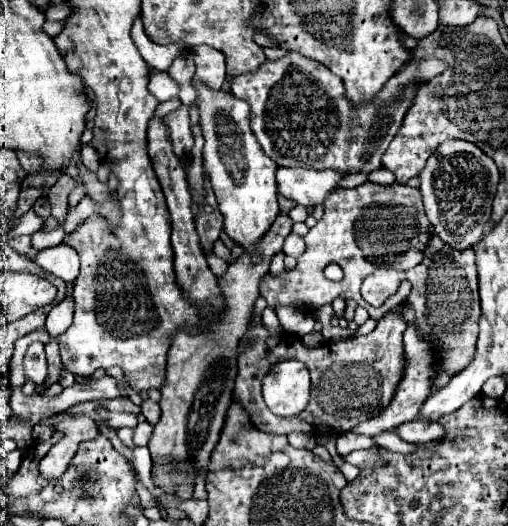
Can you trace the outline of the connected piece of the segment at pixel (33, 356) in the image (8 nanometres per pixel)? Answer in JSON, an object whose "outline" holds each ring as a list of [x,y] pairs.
{"outline":[[[32,342],[24,354],[24,376],[26,380],[33,382],[35,387],[41,387],[48,376],[48,364],[44,356],[44,344],[42,342]]]}

